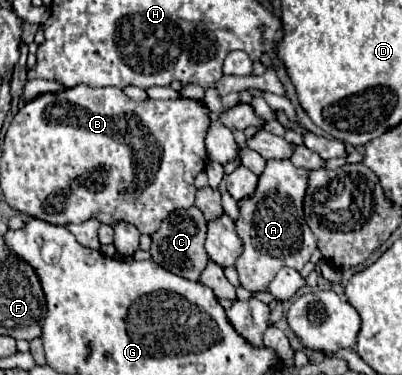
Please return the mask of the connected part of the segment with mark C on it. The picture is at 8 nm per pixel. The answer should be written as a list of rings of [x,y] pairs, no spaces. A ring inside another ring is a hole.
[[[192,206],[188,210],[176,210],[152,234],[152,248],[150,248],[152,260],[158,262],[162,268],[170,270],[172,274],[178,274],[178,276],[188,278],[188,280],[198,280],[202,270],[206,268],[208,260],[210,260],[206,250],[204,250],[206,232],[208,232],[208,222],[196,206]]]

